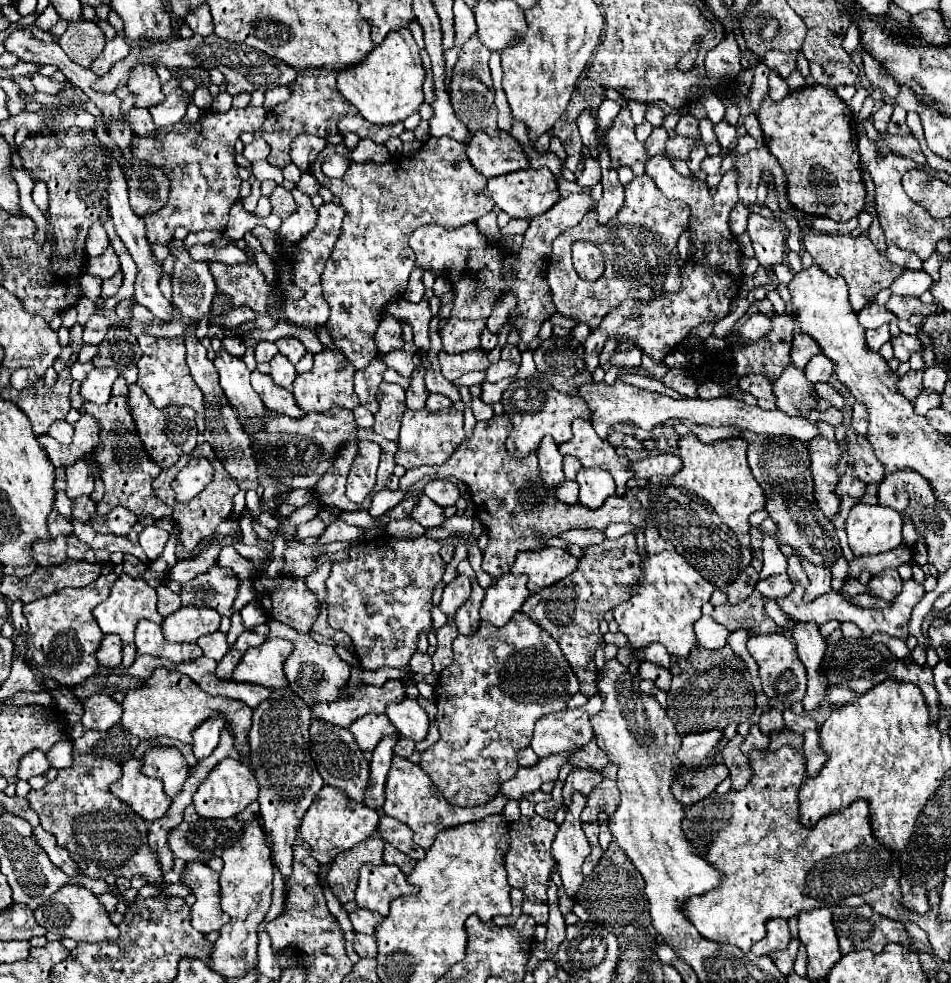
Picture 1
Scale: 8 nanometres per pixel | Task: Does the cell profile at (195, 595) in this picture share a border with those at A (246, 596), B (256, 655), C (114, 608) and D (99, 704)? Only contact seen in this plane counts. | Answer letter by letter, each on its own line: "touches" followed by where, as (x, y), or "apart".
A: touches (234, 597)
B: apart
C: apart
D: apart

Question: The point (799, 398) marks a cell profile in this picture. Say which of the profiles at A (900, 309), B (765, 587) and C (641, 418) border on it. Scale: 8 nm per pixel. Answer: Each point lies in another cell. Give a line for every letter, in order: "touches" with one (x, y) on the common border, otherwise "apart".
A: apart
B: apart
C: touches (790, 415)

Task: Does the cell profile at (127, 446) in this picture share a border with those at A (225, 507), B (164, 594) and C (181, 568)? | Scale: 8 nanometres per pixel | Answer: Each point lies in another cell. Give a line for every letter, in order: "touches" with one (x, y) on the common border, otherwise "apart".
A: touches (159, 497)
B: apart
C: apart

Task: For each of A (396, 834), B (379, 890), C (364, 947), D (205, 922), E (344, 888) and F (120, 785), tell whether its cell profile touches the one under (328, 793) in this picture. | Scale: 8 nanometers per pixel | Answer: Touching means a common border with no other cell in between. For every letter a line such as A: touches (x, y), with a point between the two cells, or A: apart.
A: touches (377, 824)
B: apart
C: apart
D: apart
E: touches (352, 847)
F: apart

